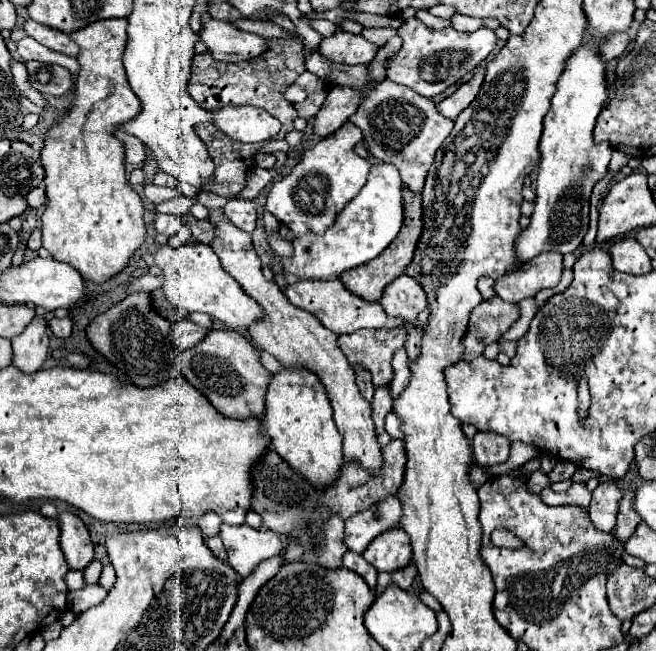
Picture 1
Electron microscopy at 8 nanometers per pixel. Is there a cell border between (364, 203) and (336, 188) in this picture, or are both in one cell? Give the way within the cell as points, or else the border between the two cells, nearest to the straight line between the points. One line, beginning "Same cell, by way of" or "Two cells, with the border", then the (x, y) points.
Two cells, with the border (294, 238), (302, 238), (304, 235), (311, 234), (323, 235), (336, 222), (342, 209), (350, 201), (353, 201), (356, 195), (364, 188), (372, 163)

